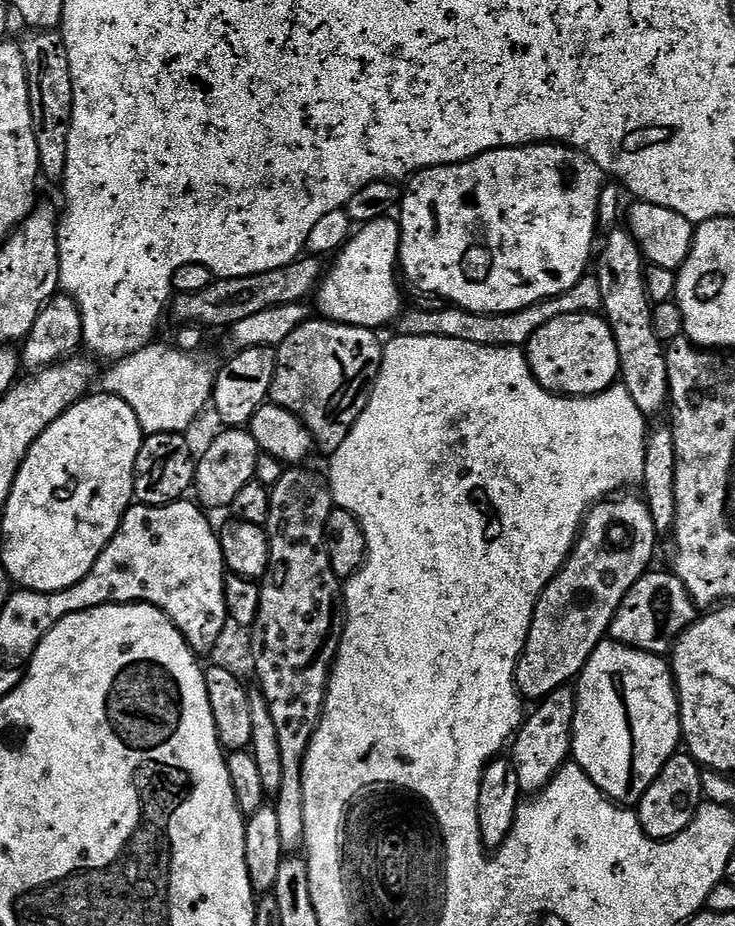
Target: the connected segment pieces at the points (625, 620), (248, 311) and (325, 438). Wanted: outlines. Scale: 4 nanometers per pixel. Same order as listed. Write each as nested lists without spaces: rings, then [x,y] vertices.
[[[649,570],[630,586],[608,627],[608,636],[627,648],[653,652],[655,656],[671,653],[672,645],[698,619],[698,609],[684,589],[684,583],[671,571]]]
[[[308,254],[278,270],[266,270],[262,274],[250,274],[238,278],[216,278],[210,286],[206,286],[206,290],[198,290],[189,296],[177,295],[171,301],[170,312],[171,315],[173,312],[185,325],[199,325],[208,330],[210,328],[227,330],[233,324],[242,322],[242,318],[251,318],[261,310],[307,301],[315,293],[322,279],[322,264],[321,268],[320,264],[321,261],[317,257]]]
[[[309,318],[275,349],[276,369],[272,379],[271,403],[290,411],[304,424],[315,447],[325,454],[336,451],[362,414],[368,393],[384,357],[384,344],[371,328],[334,324]]]

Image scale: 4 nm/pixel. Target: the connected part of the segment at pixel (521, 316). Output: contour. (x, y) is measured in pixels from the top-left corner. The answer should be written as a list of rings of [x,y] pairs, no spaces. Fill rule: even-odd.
[[[586,274],[570,290],[558,294],[552,300],[526,306],[510,314],[474,314],[465,308],[440,306],[437,312],[427,312],[424,308],[401,311],[394,321],[395,331],[402,336],[437,336],[438,338],[458,338],[458,342],[474,342],[478,346],[491,348],[518,348],[527,345],[528,339],[546,322],[562,318],[566,314],[599,313],[602,309],[602,290],[598,290],[595,275]]]

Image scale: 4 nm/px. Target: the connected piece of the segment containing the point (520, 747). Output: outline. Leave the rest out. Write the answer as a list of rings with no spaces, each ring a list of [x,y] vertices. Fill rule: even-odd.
[[[568,686],[559,688],[545,696],[533,708],[536,709],[529,714],[528,721],[526,716],[511,741],[512,769],[518,776],[518,786],[524,794],[541,792],[555,778],[556,773],[569,763],[572,751],[572,719],[576,713],[576,693]]]

